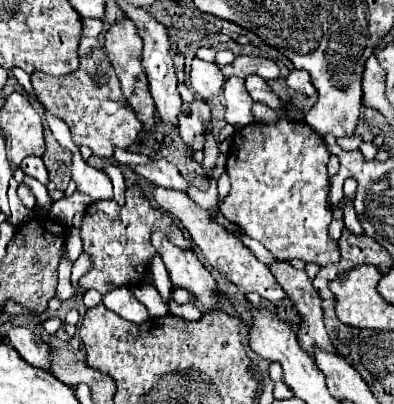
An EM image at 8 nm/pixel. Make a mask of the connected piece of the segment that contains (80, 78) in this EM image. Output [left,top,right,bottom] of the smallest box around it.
[32,38,142,158]

